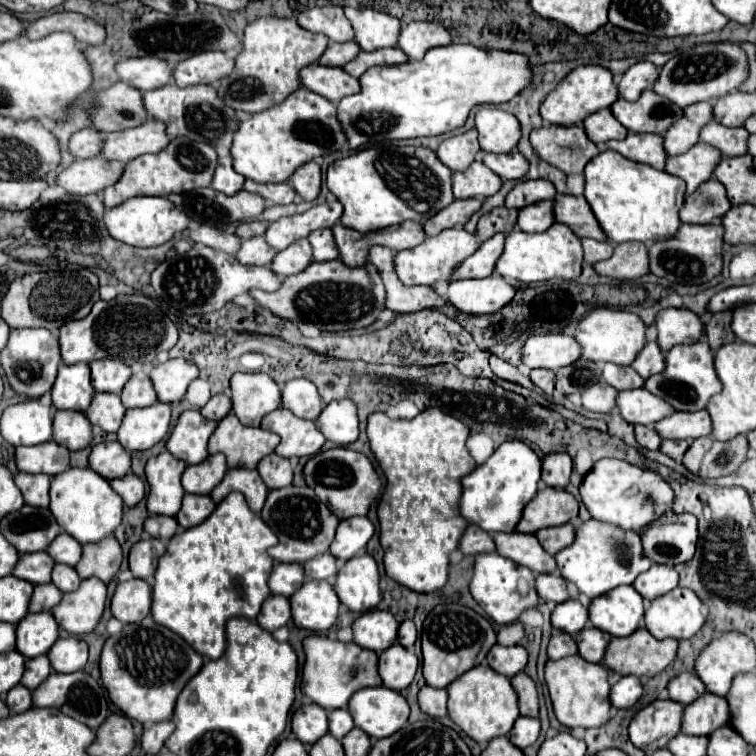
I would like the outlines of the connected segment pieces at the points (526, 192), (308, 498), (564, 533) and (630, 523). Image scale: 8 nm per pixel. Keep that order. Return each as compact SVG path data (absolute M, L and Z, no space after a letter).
M525 180L507 194L505 206L519 210L541 200L553 200L555 196L557 196L557 190L549 180Z
M287 486L279 490L269 490L269 496L261 510L261 518L279 538L279 544L269 548L269 556L275 562L297 562L297 564L303 564L305 560L327 552L335 536L335 528L339 524L339 518L327 508L327 504L317 500L315 492L309 486L303 488Z
M563 524L559 528L541 528L539 532L535 532L539 544L543 546L543 550L551 556L555 556L561 548L569 546L575 538L575 528L571 524Z
M597 460L583 478L579 492L591 518L607 520L635 532L661 518L667 510L671 510L673 504L673 490L659 474L633 466L625 460Z

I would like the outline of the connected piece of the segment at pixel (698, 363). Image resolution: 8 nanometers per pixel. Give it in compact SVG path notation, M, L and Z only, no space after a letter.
M705 340L689 344L689 346L671 348L665 356L665 362L667 362L667 368L661 374L647 378L645 388L651 394L667 400L671 406L675 406L675 410L683 410L683 412L703 410L707 408L709 398L723 390L723 384L713 366L713 350L709 348Z

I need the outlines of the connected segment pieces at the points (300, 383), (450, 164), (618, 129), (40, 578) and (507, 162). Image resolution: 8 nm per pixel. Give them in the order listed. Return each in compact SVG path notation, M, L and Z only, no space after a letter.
M293 378L281 390L281 406L303 420L315 420L323 408L319 392L307 378Z
M469 130L443 140L441 146L437 148L437 156L453 172L463 172L465 168L471 166L479 150L481 148L477 142L477 130Z
M599 110L595 114L591 114L585 122L585 132L587 136L597 144L603 146L609 140L623 140L627 136L627 128L621 126L615 116L611 114L611 110Z
M33 552L33 554L21 554L19 562L13 568L13 576L27 580L31 584L49 584L51 582L51 570L53 560L47 556L47 552Z
M513 150L509 154L483 154L483 164L503 180L519 180L529 170L529 162L519 150Z

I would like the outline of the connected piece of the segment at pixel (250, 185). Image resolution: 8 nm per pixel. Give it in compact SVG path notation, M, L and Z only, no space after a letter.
M245 180L243 186L247 192L255 192L261 194L269 204L291 204L295 200L295 190L283 182L283 184L259 184L253 180Z

